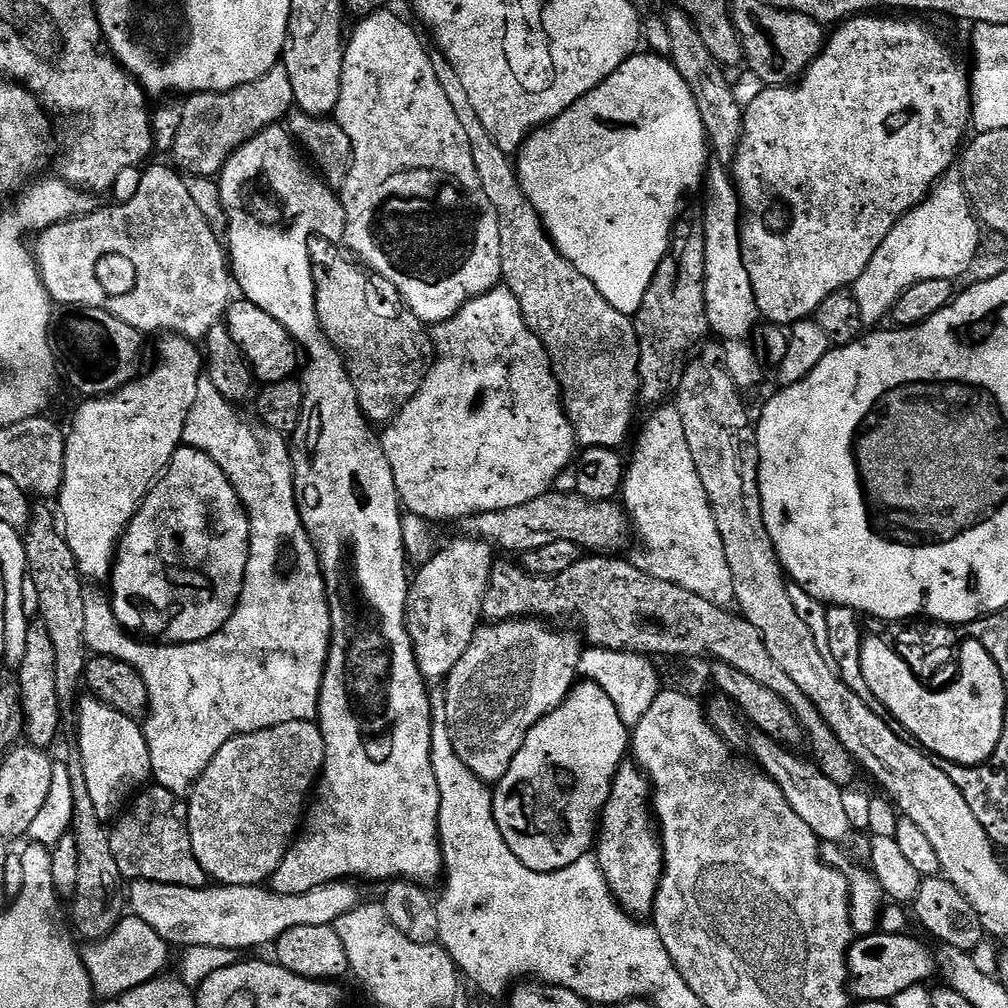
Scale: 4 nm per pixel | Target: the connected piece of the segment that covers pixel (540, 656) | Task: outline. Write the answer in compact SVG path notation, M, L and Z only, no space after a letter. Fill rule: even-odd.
M540 618L485 623L476 629L466 654L462 654L458 666L454 666L447 678L443 727L448 729L458 758L462 758L462 762L474 770L476 777L489 786L495 785L504 777L506 770L510 770L510 762L514 754L522 750L528 731L550 715L577 683L581 641L576 641L568 632L555 632L552 628L555 627Z

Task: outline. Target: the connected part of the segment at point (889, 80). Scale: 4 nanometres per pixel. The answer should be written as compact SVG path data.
M857 14L843 21L835 29L837 32L827 37L824 49L795 86L765 86L762 94L745 107L744 129L736 158L730 165L730 175L740 195L740 242L746 274L750 274L750 286L754 286L754 298L763 319L773 325L791 326L799 320L807 320L815 314L818 306L822 306L822 302L826 302L826 298L830 298L830 294L843 292L855 285L866 266L870 266L870 258L874 258L878 246L886 242L886 234L894 230L896 223L909 210L928 197L945 174L953 171L965 139L964 131L969 131L972 118L969 69L960 65L959 58L952 56L951 50L926 25L916 21L919 19L891 20L888 16L891 15Z

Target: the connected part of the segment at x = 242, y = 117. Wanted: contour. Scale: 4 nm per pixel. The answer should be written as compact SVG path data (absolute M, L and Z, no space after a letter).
M283 62L246 86L229 92L193 92L185 100L188 101L182 104L182 126L178 126L178 138L174 138L170 156L176 159L175 167L188 176L209 178L219 177L224 163L252 136L279 125L293 111L296 102L290 74L286 74Z

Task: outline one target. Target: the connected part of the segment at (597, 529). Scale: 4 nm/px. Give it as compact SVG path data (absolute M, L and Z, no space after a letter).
M553 490L522 506L510 506L510 510L466 516L462 527L465 537L485 540L493 549L505 548L517 554L538 550L538 546L550 546L550 542L574 542L588 554L616 554L620 540L626 539L628 532L630 536L630 517L623 503L616 500L591 500L582 498L574 490Z

